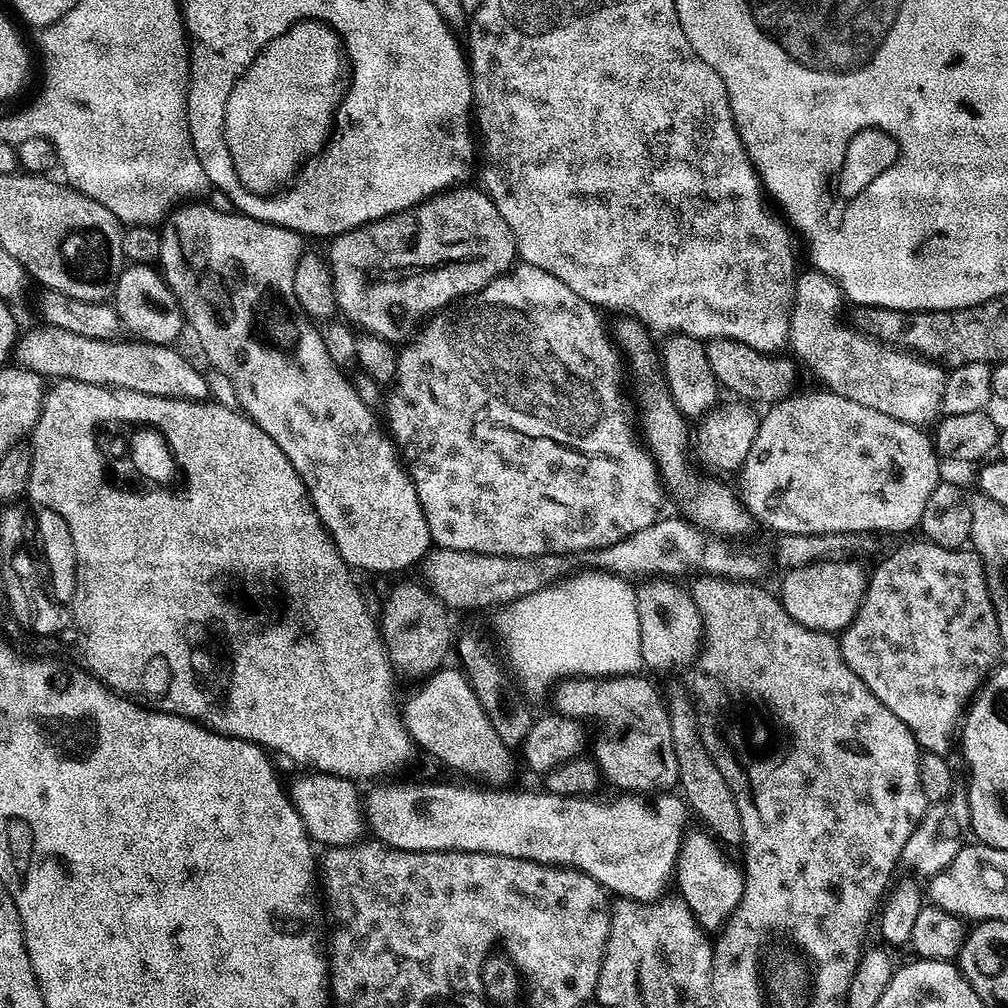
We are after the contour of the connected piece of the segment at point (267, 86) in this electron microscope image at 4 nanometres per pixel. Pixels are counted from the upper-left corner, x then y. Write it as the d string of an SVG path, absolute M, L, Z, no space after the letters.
M303 20L293 24L286 34L274 38L232 87L226 102L224 141L244 186L252 192L271 193L279 189L279 184L284 179L287 181L305 160L315 156L328 142L345 87L346 56L340 37L327 24Z

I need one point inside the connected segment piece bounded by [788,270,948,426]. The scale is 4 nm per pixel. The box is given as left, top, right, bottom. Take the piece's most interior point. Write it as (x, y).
(852, 363)

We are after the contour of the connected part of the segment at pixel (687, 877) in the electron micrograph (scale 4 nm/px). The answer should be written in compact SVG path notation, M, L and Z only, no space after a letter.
M700 832L685 837L676 862L674 882L680 886L679 899L686 902L701 928L709 934L716 934L735 914L738 902L742 902L744 873L737 865L736 869L734 865L728 864L724 857L725 849L711 835Z

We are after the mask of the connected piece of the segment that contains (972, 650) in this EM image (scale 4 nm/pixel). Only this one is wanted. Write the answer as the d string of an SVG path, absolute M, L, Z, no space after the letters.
M931 542L923 543L896 549L870 572L856 617L839 641L846 666L866 682L870 694L886 710L894 710L906 722L921 749L944 754L951 744L953 747L966 705L993 671L1002 649L998 618L994 618L994 602L990 602L980 555L963 547L944 549Z

